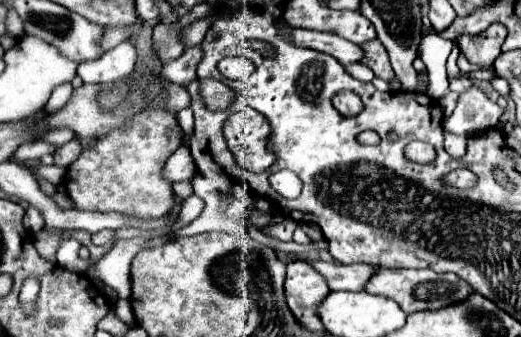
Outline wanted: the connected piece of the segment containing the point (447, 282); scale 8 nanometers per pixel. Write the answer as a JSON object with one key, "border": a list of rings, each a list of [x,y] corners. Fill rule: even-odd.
{"border":[[[380,268],[378,274],[374,274],[374,278],[370,278],[368,292],[378,294],[378,296],[386,296],[386,298],[398,302],[398,306],[402,306],[402,310],[406,314],[412,314],[412,312],[436,310],[436,308],[444,308],[448,304],[460,302],[460,300],[468,298],[474,290],[452,272],[436,274],[434,270],[388,270],[388,268]]]}

